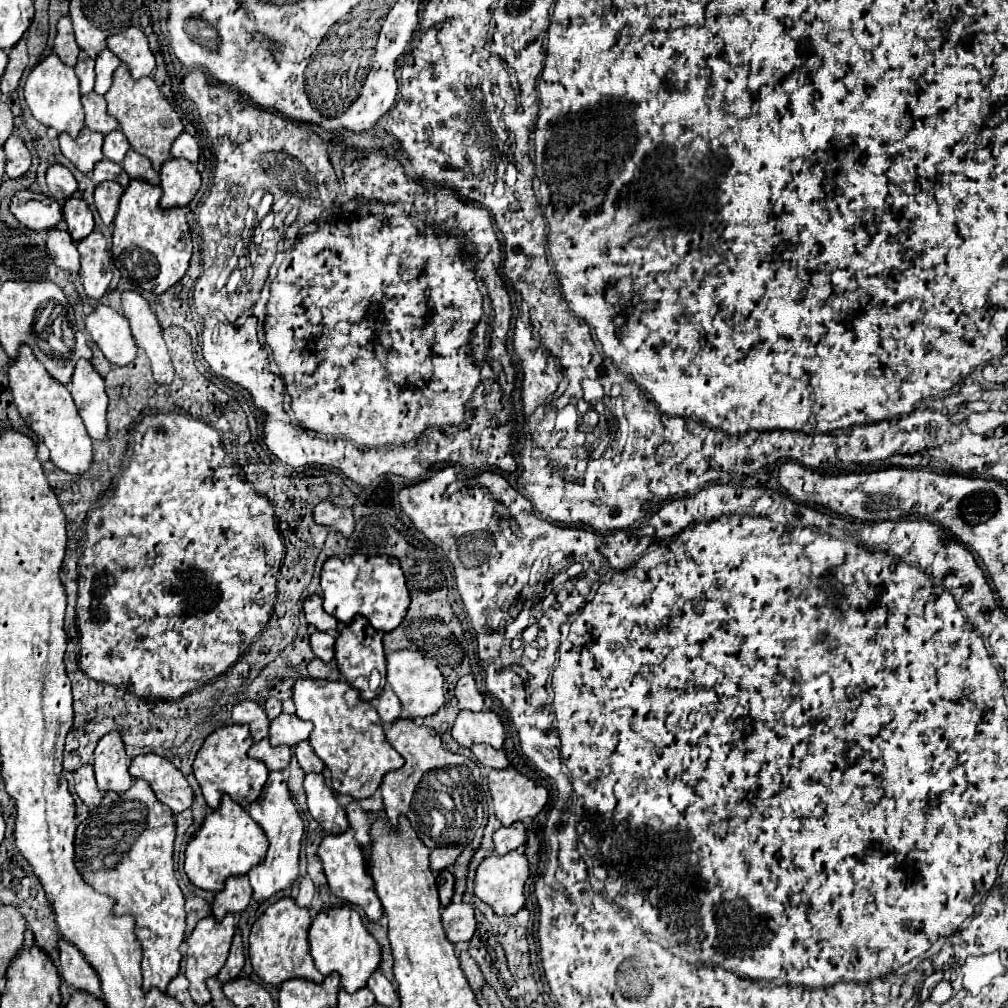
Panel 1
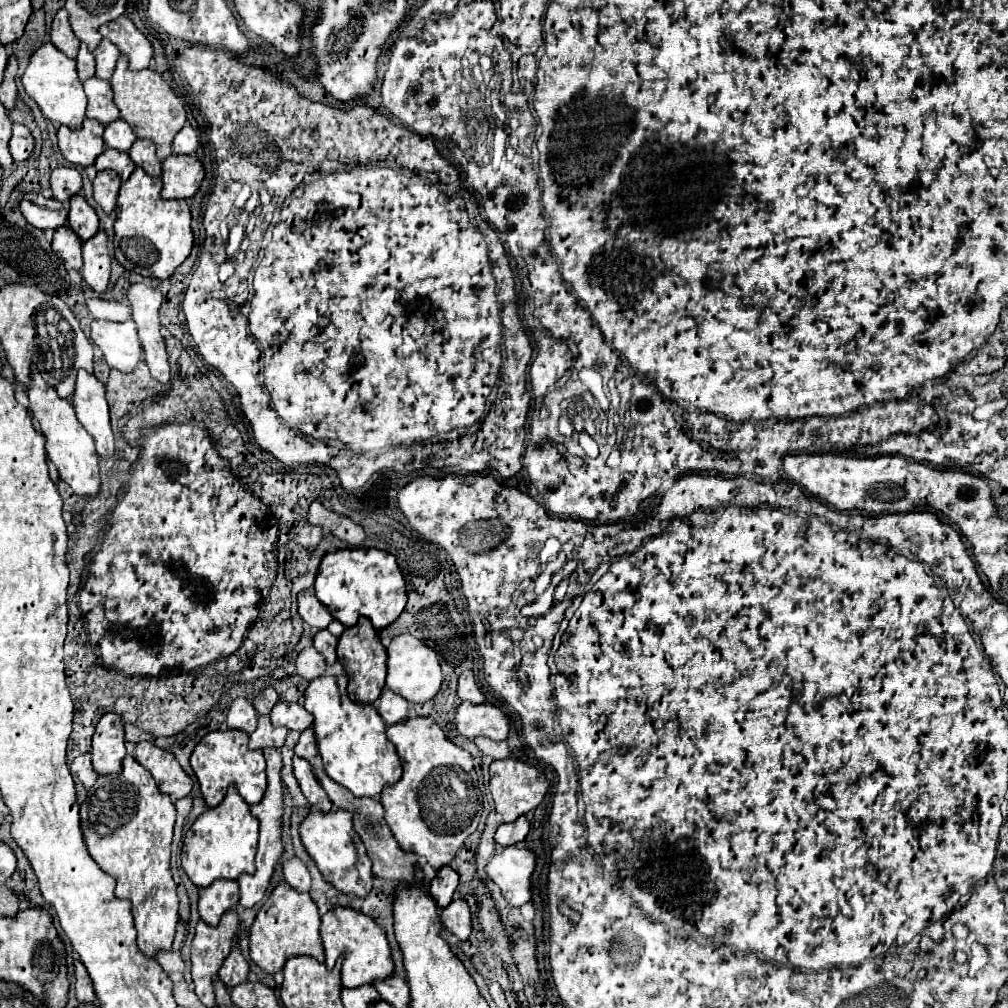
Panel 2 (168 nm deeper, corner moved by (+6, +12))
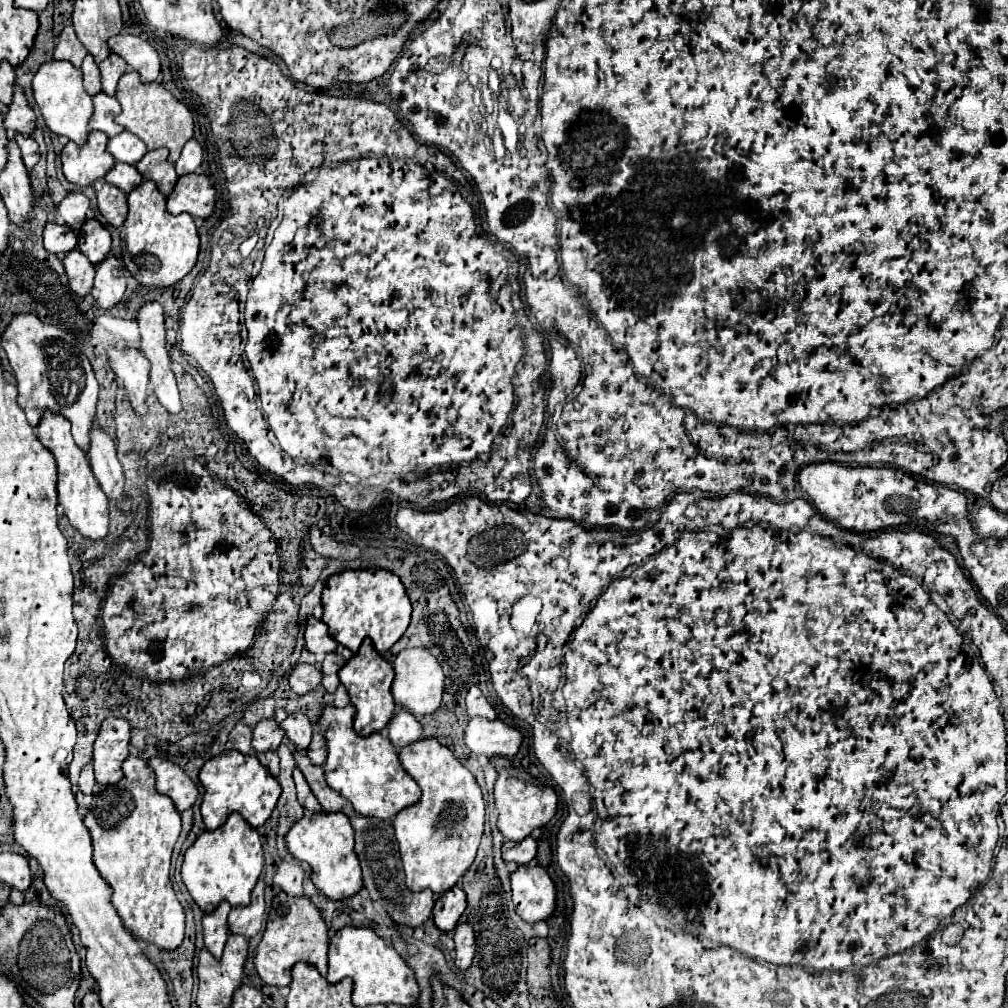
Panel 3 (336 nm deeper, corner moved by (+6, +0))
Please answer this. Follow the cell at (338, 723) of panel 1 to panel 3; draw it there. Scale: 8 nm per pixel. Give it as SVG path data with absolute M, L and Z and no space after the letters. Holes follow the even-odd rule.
M351 704L345 708L327 706L323 710L319 726L325 728L325 740L329 748L327 762L323 764L325 778L333 790L341 792L351 802L357 814L391 820L403 808L417 804L421 798L421 790L401 766L399 752L393 748L387 734L377 732L373 734L373 738L357 736L353 730L353 716L355 708Z

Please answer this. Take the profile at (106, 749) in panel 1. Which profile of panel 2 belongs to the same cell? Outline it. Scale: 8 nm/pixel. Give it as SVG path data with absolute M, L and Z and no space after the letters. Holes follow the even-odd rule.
M105 714L93 734L93 770L97 774L119 774L123 770L125 740L123 722L117 714Z

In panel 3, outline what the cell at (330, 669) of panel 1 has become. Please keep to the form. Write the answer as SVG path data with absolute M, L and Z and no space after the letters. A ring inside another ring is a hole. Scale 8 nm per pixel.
M299 664L289 676L289 686L299 696L311 692L317 684L321 684L321 670L313 664Z

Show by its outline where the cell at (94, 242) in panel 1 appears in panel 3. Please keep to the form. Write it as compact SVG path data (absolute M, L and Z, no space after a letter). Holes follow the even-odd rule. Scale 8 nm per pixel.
M109 256L105 262L97 264L95 270L97 270L97 276L95 276L95 286L91 294L101 310L111 310L125 296L127 272L115 256Z

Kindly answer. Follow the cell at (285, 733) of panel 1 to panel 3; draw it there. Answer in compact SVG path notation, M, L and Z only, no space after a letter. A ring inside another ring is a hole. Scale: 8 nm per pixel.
M295 712L295 714L289 714L281 724L279 724L287 738L301 750L307 750L307 746L311 744L311 732L313 732L313 726L309 722L309 718L301 712Z

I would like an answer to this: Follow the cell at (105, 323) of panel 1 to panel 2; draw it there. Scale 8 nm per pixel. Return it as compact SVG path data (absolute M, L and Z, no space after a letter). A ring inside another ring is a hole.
M133 320L91 322L91 340L101 348L105 362L121 372L131 372L141 360L141 344L137 338L137 326Z

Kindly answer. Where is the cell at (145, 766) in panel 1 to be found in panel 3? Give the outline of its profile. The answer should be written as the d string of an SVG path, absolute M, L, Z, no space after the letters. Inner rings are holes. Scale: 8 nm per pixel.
M151 758L149 766L157 776L157 792L169 796L179 812L189 810L195 804L199 790L181 766L165 758Z

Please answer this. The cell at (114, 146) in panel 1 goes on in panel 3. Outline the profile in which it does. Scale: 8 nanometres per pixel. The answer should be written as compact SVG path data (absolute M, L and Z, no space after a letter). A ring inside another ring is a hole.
M121 132L109 140L109 152L117 162L137 164L139 158L147 154L147 146L135 134Z

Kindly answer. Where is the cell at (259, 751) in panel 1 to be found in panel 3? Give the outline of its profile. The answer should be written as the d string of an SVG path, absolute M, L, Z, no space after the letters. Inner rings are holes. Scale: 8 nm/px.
M263 718L253 728L253 750L255 752L277 750L283 736L285 736L285 732L279 728L275 718Z

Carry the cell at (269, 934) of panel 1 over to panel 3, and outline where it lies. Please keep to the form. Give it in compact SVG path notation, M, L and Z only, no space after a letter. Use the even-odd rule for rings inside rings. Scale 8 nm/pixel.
M279 892L267 916L267 926L263 940L255 954L255 968L259 978L271 986L289 986L291 984L291 968L297 962L313 964L321 976L327 974L327 948L329 948L329 930L325 920L321 918L319 908L307 898L293 898L285 892Z

